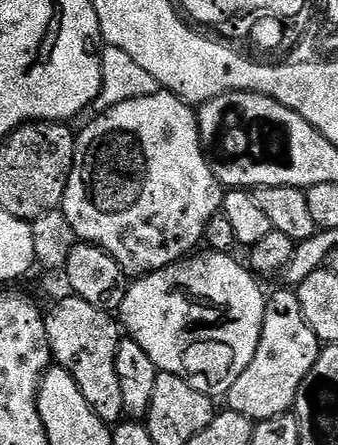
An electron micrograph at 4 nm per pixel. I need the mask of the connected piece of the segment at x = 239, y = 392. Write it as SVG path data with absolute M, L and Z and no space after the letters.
M282 288L263 303L263 323L257 352L249 360L249 368L237 376L237 384L225 395L226 409L241 412L255 422L269 420L273 416L288 413L295 405L295 397L313 364L317 364L321 343L309 328L305 312L301 312L301 300L291 288Z

